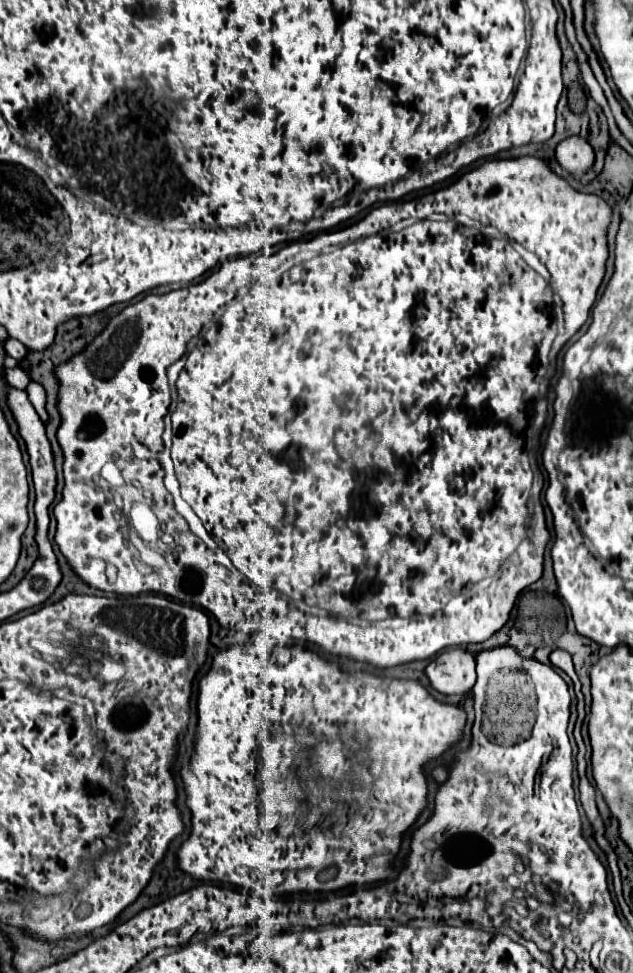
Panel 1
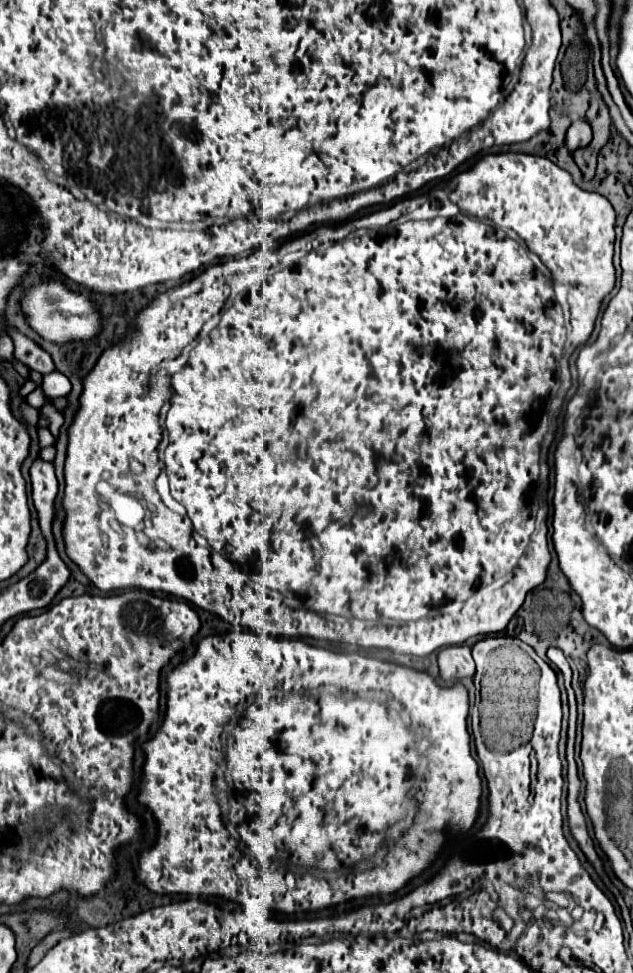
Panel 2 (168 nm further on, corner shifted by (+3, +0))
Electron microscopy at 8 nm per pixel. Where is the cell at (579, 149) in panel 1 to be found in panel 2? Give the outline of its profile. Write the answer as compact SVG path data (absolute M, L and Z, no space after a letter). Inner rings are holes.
M578 119L570 125L570 129L566 131L566 139L564 139L564 145L568 151L576 151L576 149L582 149L590 143L590 137L592 137L592 131L590 131L590 125L586 125L586 121Z

